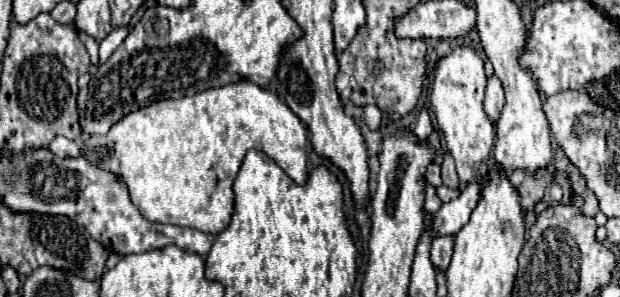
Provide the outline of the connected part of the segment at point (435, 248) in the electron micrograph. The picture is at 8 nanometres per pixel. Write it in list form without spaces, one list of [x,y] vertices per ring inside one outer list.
[[[435,236],[431,246],[431,262],[435,268],[445,270],[453,254],[453,236]]]

